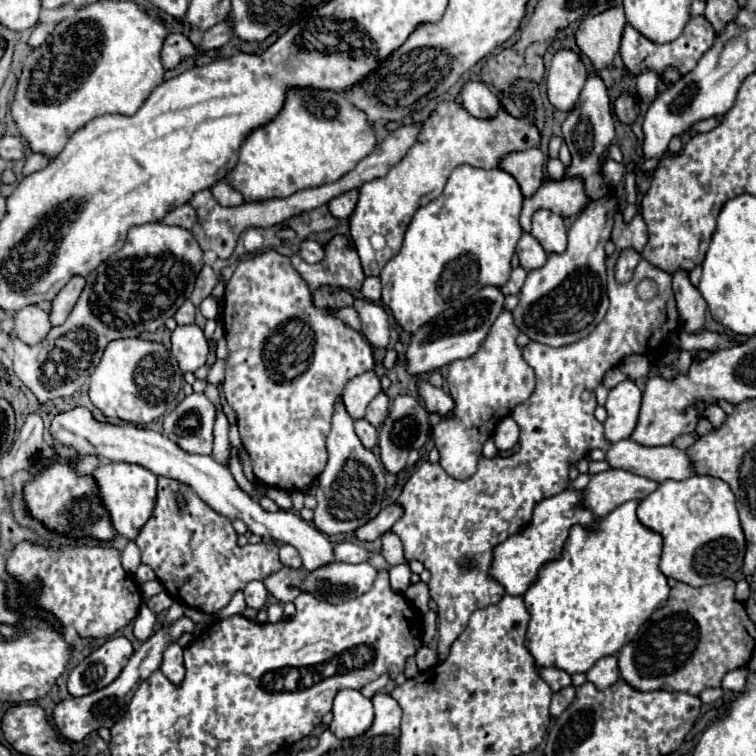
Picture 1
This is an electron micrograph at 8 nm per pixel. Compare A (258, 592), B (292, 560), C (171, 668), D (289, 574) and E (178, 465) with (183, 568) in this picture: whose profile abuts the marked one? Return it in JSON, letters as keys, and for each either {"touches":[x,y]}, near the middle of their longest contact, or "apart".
{"A":{"touches":[252,580]},"B":{"touches":[278,556]},"C":"apart","D":{"touches":[270,572]},"E":{"touches":[197,496]}}

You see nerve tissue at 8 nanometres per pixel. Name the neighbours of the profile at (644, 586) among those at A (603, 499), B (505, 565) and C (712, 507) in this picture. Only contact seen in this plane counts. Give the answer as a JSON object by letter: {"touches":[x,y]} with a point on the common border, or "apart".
{"A":{"touches":[618,506]},"B":{"touches":[560,554]},"C":{"touches":[655,532]}}

